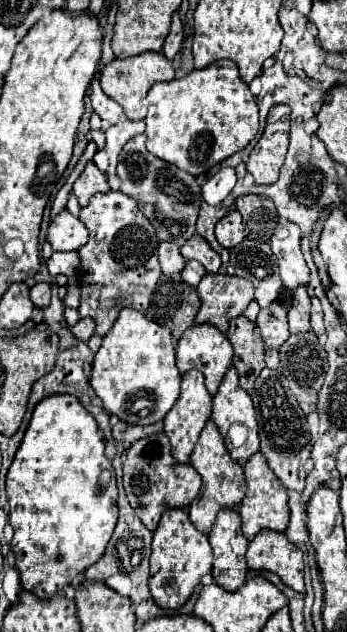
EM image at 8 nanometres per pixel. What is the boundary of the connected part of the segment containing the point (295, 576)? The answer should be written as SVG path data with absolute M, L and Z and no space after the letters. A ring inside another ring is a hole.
M259 532L249 542L247 564L253 570L275 572L285 586L301 594L305 592L303 552L295 544L291 544L283 532Z

